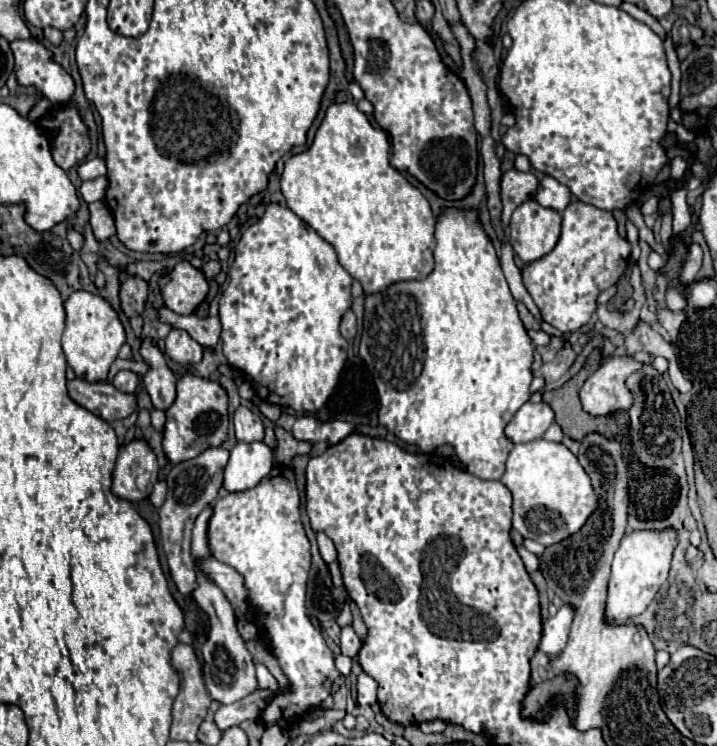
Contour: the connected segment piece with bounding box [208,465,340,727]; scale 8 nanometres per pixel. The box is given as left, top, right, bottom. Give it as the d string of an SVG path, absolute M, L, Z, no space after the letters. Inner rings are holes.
M276 465L274 471L254 489L248 489L244 493L228 493L218 499L208 521L208 547L218 561L234 567L244 577L250 605L256 609L256 623L264 629L260 631L260 637L268 639L268 649L276 657L282 673L288 679L288 687L284 691L278 691L270 699L266 711L262 711L260 715L260 721L266 727L292 727L310 707L322 705L322 701L330 695L332 683L340 677L340 671L334 665L334 653L328 649L322 633L316 631L310 623L304 607L306 581L310 571L310 543L300 521L300 497L292 469Z

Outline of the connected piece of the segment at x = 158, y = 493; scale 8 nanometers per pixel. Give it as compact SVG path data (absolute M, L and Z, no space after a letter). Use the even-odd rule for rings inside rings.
M158 481L150 493L150 501L154 507L160 507L164 503L164 497L166 497L166 483L164 481Z

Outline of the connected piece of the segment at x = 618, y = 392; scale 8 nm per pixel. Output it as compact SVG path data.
M614 357L602 363L580 391L584 411L590 415L608 415L618 409L628 409L632 405L632 393L626 389L624 381L640 367L642 363L628 357Z

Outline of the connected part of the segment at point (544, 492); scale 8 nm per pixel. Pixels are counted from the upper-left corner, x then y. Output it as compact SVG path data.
M534 439L514 445L508 455L506 471L500 479L512 491L512 527L526 539L554 545L582 529L598 507L598 495L578 457L562 443Z

